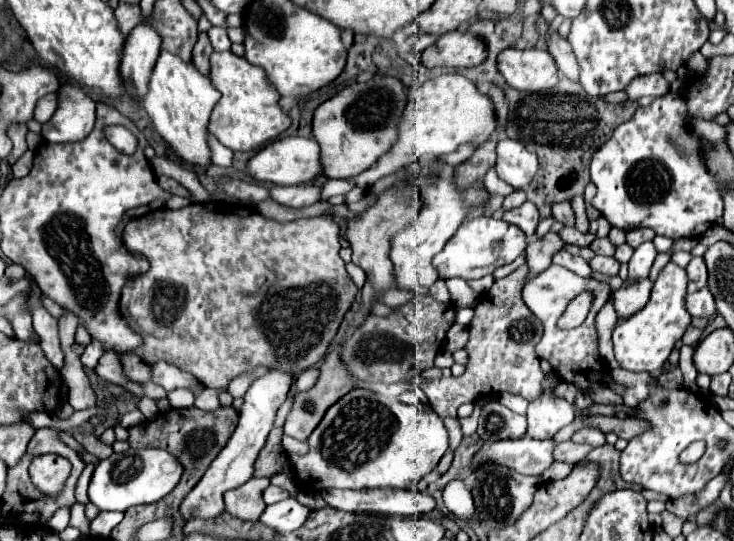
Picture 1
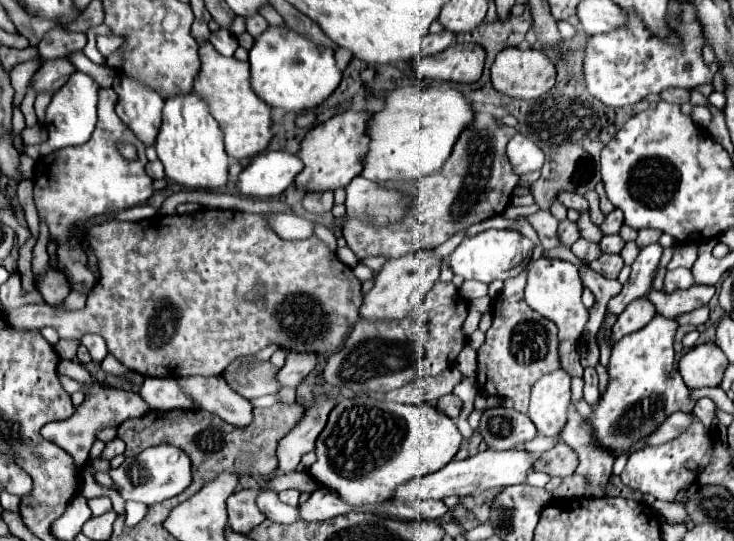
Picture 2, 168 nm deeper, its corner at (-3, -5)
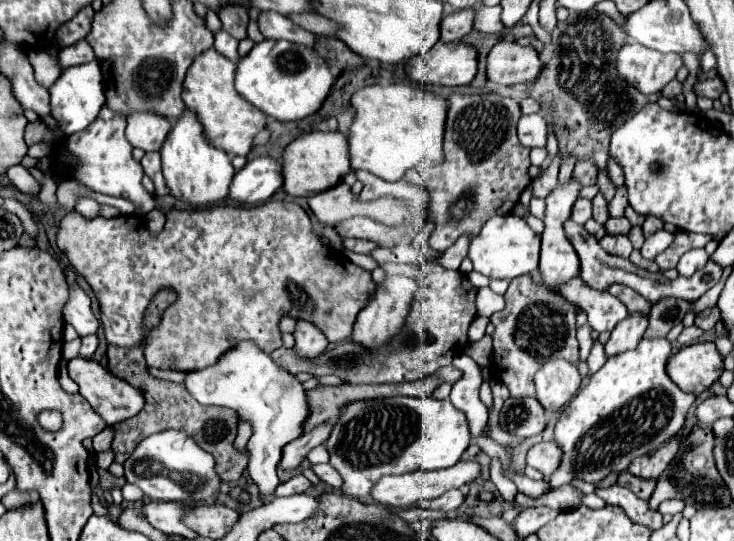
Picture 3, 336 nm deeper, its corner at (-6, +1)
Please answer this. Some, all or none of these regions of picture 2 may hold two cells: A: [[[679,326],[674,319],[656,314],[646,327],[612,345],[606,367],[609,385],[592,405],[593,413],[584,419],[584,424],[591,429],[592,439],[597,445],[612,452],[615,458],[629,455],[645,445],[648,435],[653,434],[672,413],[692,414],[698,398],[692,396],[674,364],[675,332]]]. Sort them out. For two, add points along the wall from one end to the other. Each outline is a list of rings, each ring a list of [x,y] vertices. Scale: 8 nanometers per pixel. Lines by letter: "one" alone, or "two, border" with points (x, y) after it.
A: one

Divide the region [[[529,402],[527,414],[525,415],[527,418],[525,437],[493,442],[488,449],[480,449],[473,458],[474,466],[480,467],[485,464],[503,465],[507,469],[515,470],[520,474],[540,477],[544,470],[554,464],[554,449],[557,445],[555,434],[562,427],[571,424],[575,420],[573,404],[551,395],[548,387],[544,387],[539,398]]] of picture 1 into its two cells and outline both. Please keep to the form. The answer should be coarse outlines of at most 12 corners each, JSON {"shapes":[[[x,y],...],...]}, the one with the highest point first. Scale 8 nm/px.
{"shapes":[[[544,387],[529,401],[525,437],[555,439],[573,404]],[[506,439],[473,464],[540,477],[554,464],[555,439]]]}

